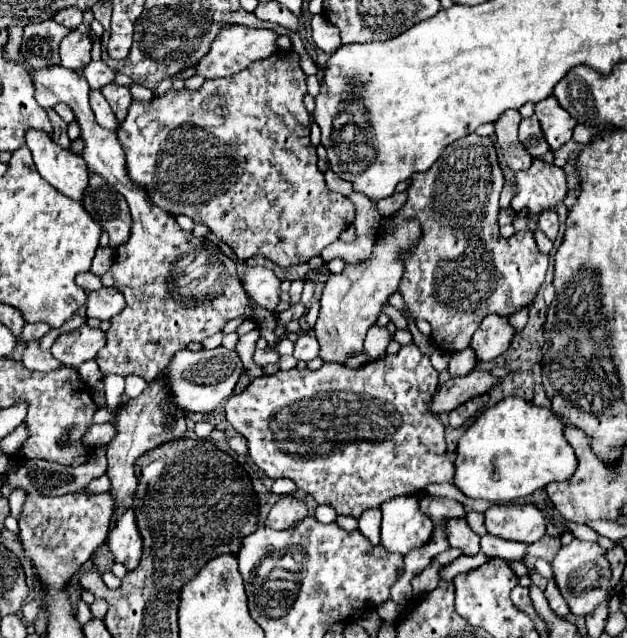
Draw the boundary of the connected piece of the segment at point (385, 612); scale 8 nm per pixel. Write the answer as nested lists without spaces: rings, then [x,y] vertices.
[[[390,598],[388,600],[384,600],[382,604],[378,604],[376,608],[376,614],[384,620],[384,622],[394,622],[396,618],[398,618],[398,614],[400,614],[400,606],[396,606],[396,602],[390,602]]]

